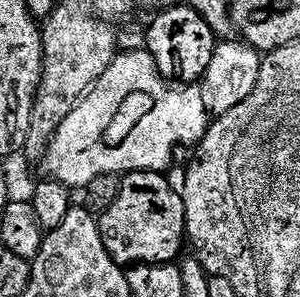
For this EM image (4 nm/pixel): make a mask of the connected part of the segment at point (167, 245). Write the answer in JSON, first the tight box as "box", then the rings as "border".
{"box":[98,170,185,267],"border":[[[128,170],[120,178],[119,191],[109,209],[98,218],[102,242],[105,243],[114,261],[124,267],[133,267],[145,261],[148,263],[157,255],[157,250],[163,256],[175,254],[179,249],[179,241],[185,233],[185,207],[182,199],[175,193],[164,174],[147,170]]]}

